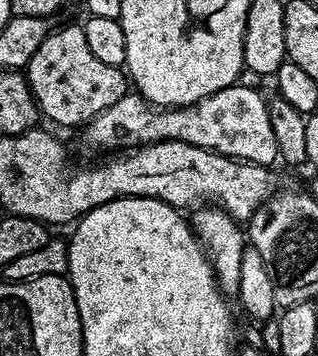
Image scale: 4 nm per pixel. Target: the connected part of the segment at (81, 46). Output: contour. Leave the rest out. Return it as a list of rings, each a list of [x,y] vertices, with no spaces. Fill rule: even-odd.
[[[80,25],[65,26],[62,30],[54,29],[46,36],[43,44],[35,48],[35,56],[31,56],[27,67],[27,77],[29,91],[33,93],[33,98],[37,101],[38,111],[61,126],[84,127],[95,115],[103,113],[127,93],[126,75],[118,67],[103,64],[103,60],[97,59],[91,52],[91,47],[87,44],[87,36]]]

